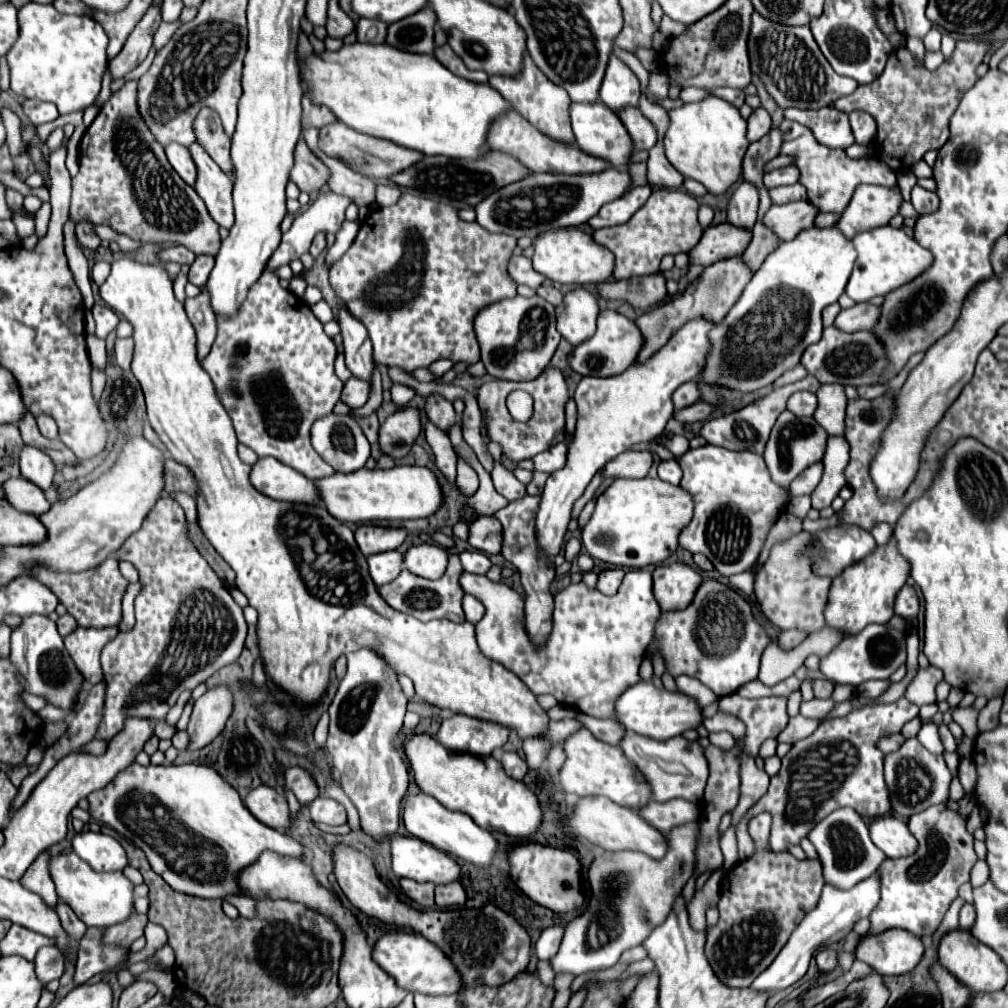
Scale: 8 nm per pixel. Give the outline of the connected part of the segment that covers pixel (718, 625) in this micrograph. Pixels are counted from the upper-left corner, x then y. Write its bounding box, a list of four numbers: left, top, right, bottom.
[655,579,771,697]

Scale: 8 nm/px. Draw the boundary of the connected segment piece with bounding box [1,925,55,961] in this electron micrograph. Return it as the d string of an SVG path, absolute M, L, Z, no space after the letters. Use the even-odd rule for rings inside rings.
M11 925L7 937L1 941L1 953L3 955L19 955L19 957L25 957L27 961L33 961L35 953L41 947L49 947L49 945L55 945L55 941L51 937L39 935L21 925Z

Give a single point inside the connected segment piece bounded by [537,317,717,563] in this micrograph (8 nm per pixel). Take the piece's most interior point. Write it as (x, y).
(614, 413)

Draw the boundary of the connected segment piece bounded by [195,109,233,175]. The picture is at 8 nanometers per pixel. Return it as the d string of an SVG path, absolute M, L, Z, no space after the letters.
M203 109L203 113L199 113L199 117L195 119L195 133L197 141L209 153L209 157L213 157L213 161L227 175L233 175L233 165L229 157L231 139L223 133L223 127L219 125L219 119L215 117L215 113L211 113L211 109Z

